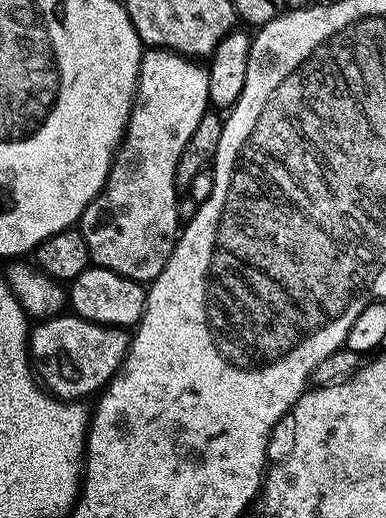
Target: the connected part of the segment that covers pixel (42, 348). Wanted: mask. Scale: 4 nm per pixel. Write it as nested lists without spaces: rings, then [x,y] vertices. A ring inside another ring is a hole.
[[[76,315],[43,319],[36,325],[39,326],[36,329],[34,326],[29,333],[29,360],[39,384],[60,401],[83,403],[88,400],[86,397],[94,398],[102,394],[111,380],[118,375],[119,368],[127,358],[127,352],[131,350],[132,334],[126,328],[89,322]]]

